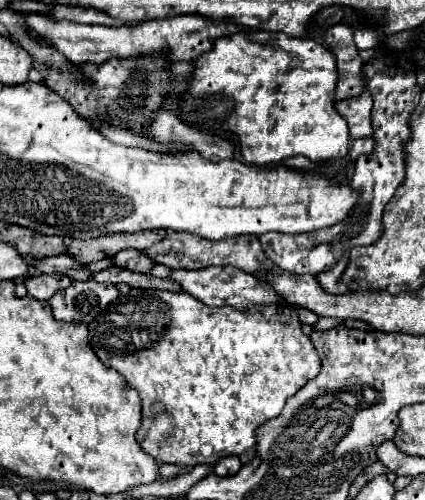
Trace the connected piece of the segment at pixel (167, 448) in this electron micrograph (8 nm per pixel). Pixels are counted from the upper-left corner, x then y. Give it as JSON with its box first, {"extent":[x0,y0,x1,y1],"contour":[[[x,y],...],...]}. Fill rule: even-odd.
{"extent":[89,289,321,467],"contour":[[[131,289],[127,295],[119,295],[103,313],[99,319],[95,319],[89,325],[89,339],[91,347],[101,359],[103,365],[113,367],[117,373],[125,377],[125,381],[139,391],[139,397],[143,401],[143,425],[137,433],[137,441],[141,447],[153,455],[159,463],[175,463],[181,467],[195,467],[199,463],[217,463],[223,457],[229,455],[241,455],[243,451],[255,447],[255,429],[263,425],[267,419],[277,417],[287,397],[295,395],[309,379],[317,377],[321,371],[321,359],[317,357],[317,351],[309,337],[303,335],[301,323],[297,317],[295,307],[267,307],[261,309],[258,306],[251,307],[248,311],[239,311],[235,307],[205,307],[201,301],[193,299],[187,293],[171,293],[171,291],[153,291],[153,289]]]}

